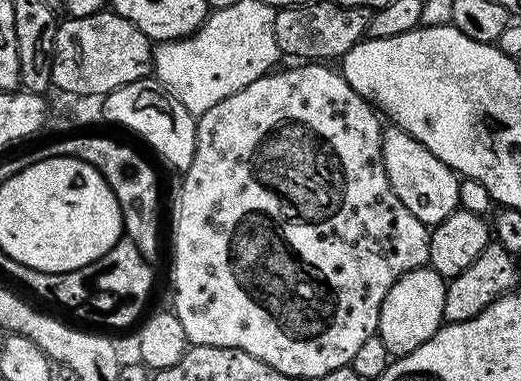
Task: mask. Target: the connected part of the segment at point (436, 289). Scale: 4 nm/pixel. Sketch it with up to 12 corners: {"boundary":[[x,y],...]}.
{"boundary":[[428,265],[390,285],[376,326],[389,356],[444,323],[447,282]]}

